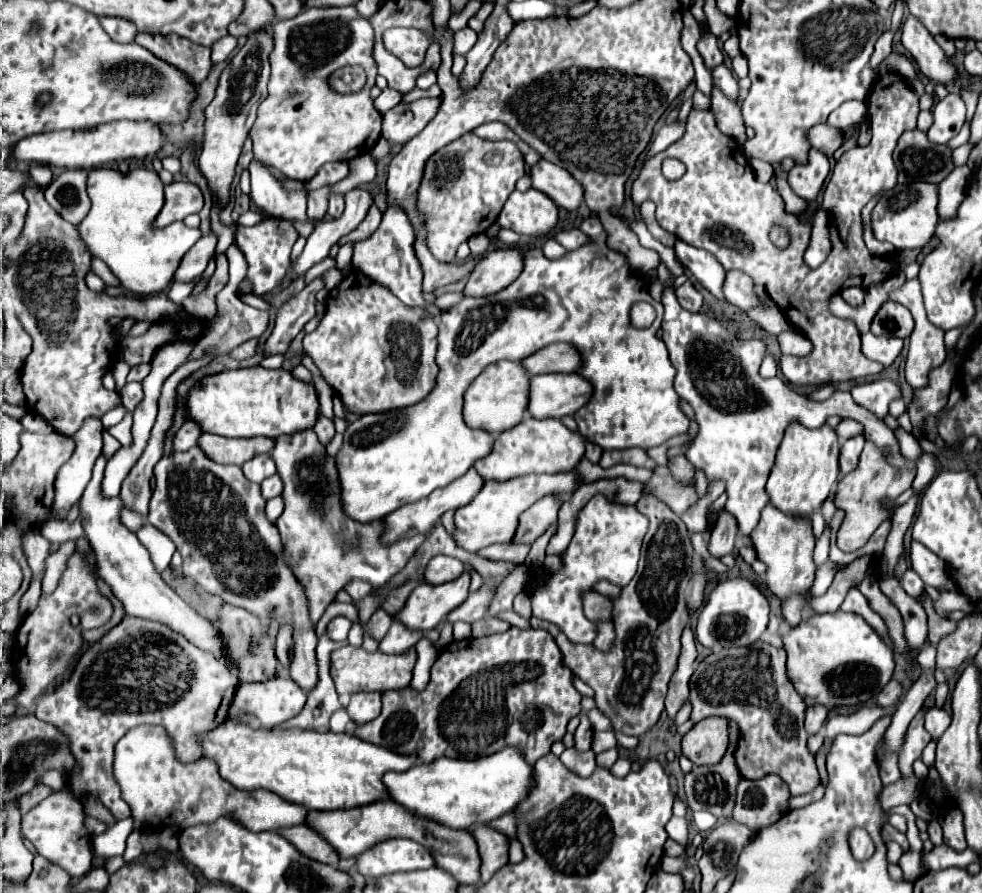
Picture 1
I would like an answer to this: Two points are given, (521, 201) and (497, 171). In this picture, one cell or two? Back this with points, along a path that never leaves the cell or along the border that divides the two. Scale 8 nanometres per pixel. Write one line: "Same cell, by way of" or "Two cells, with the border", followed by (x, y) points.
Two cells, with the border (497, 223), (498, 216), (500, 215), (500, 212), (502, 211), (502, 208), (504, 207), (506, 200), (509, 198), (509, 195), (516, 189)

